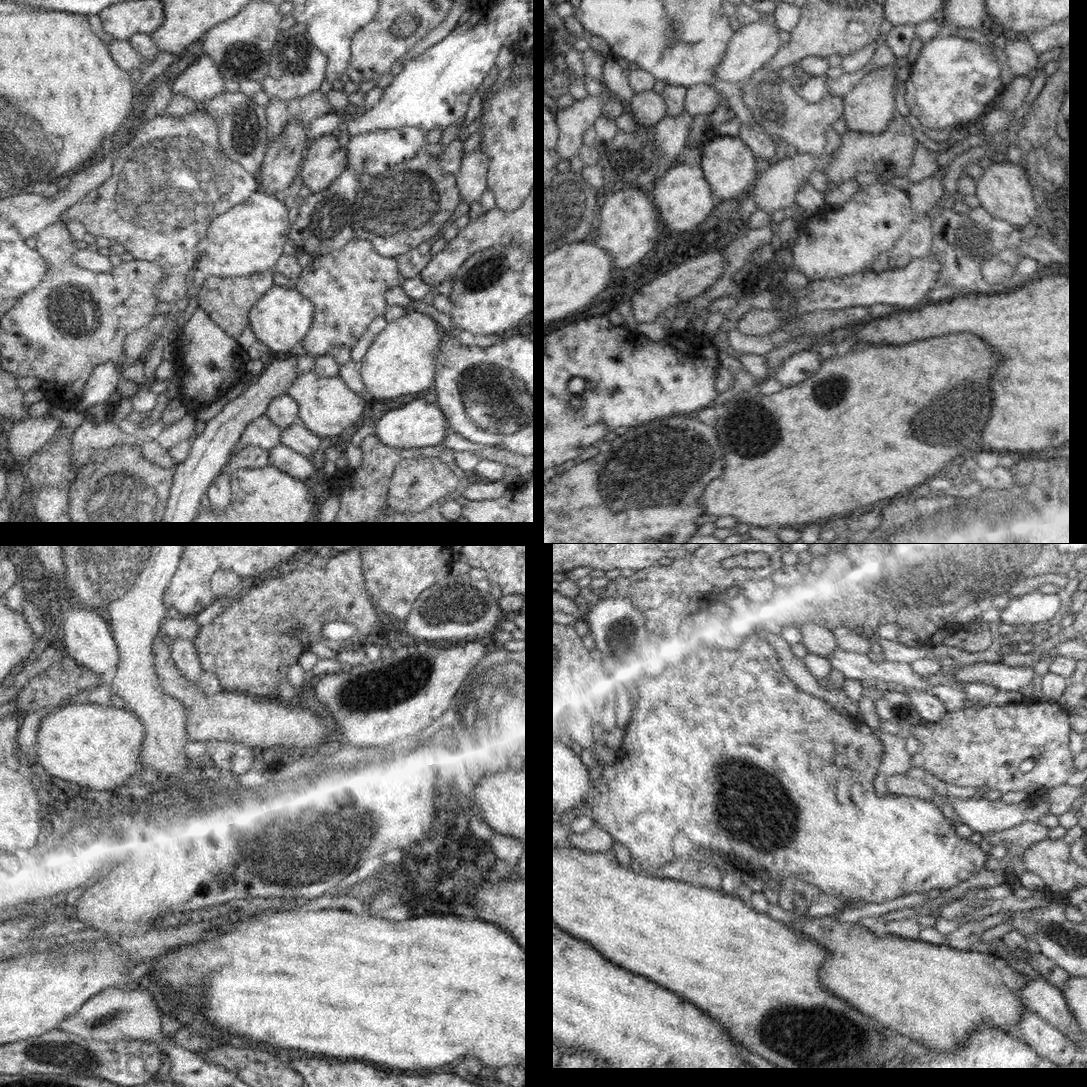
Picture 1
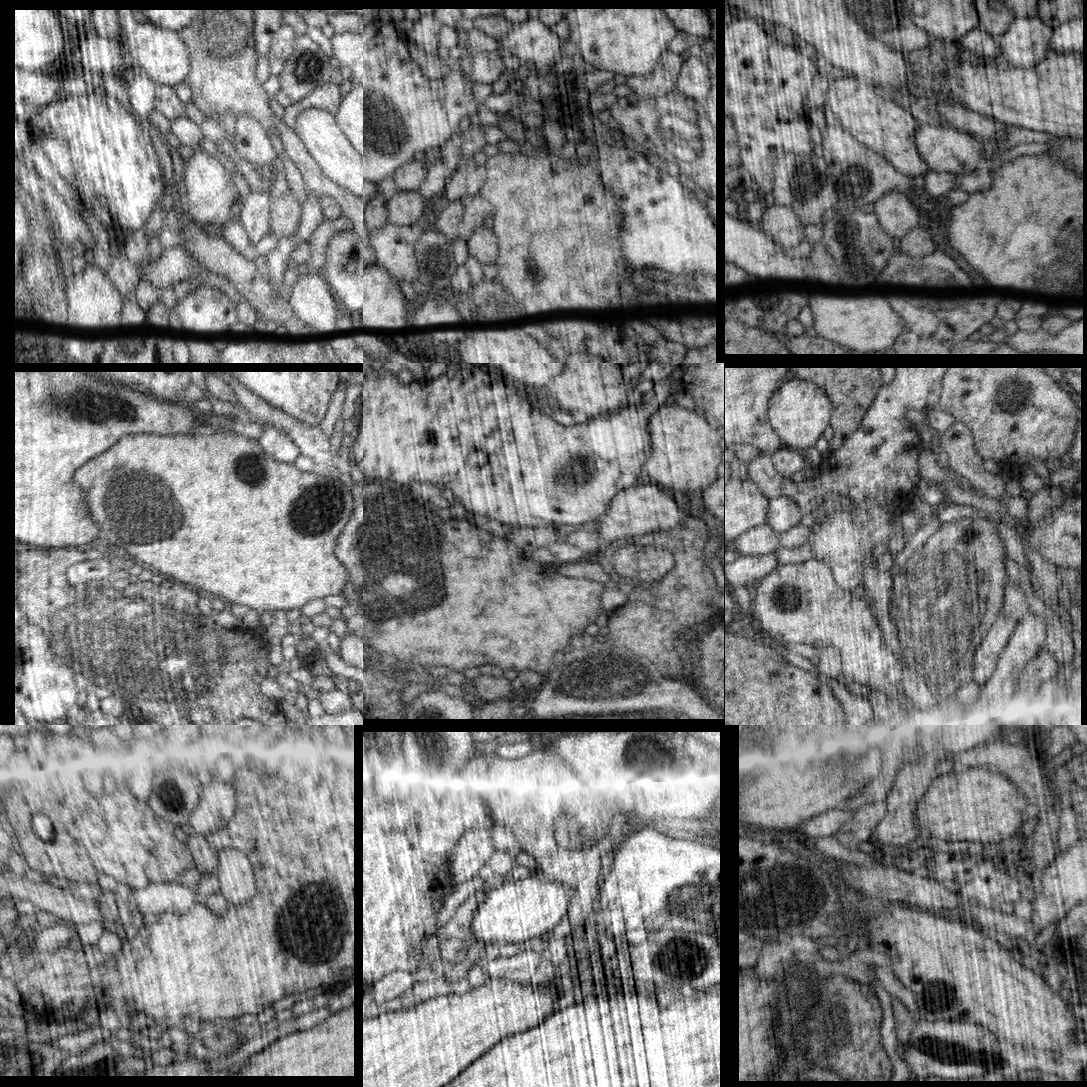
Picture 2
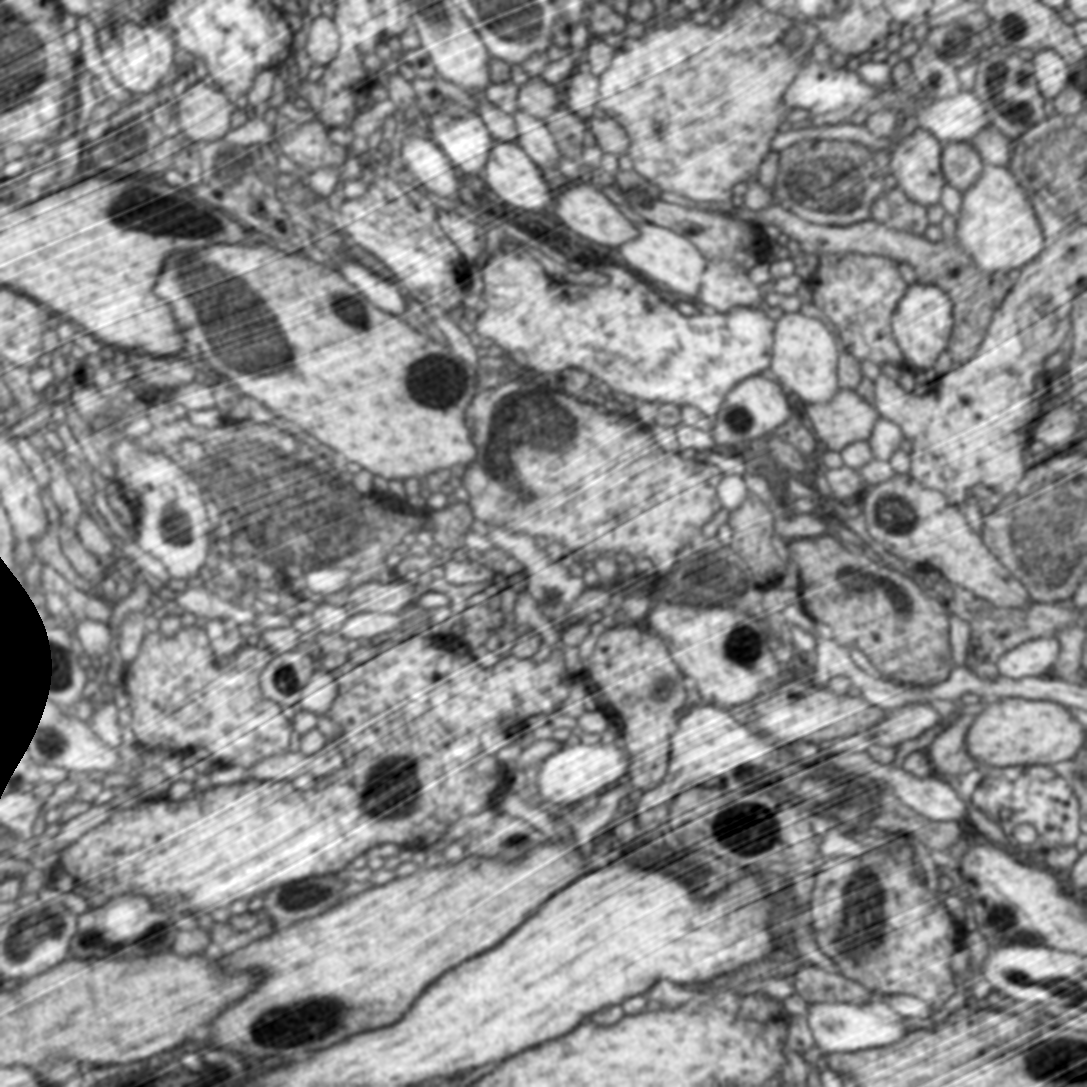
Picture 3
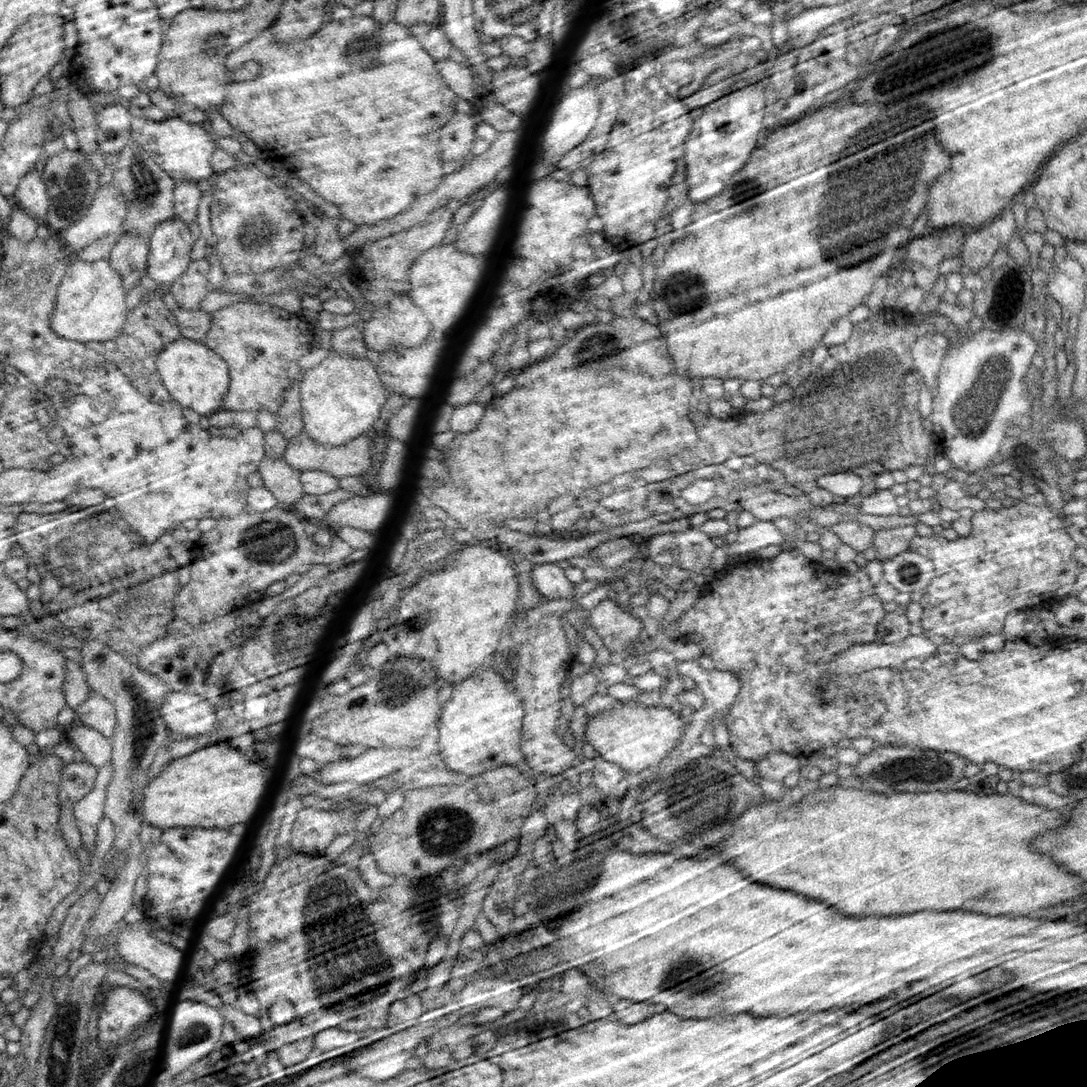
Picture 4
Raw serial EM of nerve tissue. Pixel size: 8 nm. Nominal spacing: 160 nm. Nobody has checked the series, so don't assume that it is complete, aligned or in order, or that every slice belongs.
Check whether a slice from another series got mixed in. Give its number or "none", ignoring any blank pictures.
none

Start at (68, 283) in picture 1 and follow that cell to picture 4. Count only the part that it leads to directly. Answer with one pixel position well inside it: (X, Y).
(17, 439)

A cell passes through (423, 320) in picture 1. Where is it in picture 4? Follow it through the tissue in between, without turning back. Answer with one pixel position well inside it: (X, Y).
(340, 397)

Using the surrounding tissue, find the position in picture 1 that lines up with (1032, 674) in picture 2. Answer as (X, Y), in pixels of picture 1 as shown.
(12, 593)

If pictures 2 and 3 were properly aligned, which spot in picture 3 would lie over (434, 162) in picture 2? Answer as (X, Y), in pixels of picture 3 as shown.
(560, 46)

